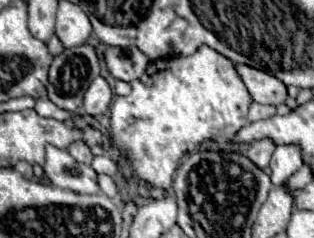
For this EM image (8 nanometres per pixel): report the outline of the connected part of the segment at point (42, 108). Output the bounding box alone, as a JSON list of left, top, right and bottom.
[34,99,80,121]

